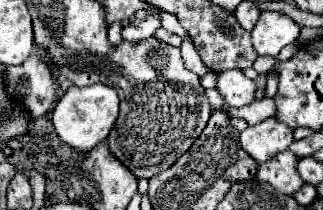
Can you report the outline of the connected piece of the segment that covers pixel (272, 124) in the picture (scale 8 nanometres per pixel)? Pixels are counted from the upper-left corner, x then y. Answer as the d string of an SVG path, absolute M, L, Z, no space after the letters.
M272 117L240 133L242 149L258 163L268 161L272 155L276 155L276 151L288 149L292 139L292 129L284 127L284 123Z

